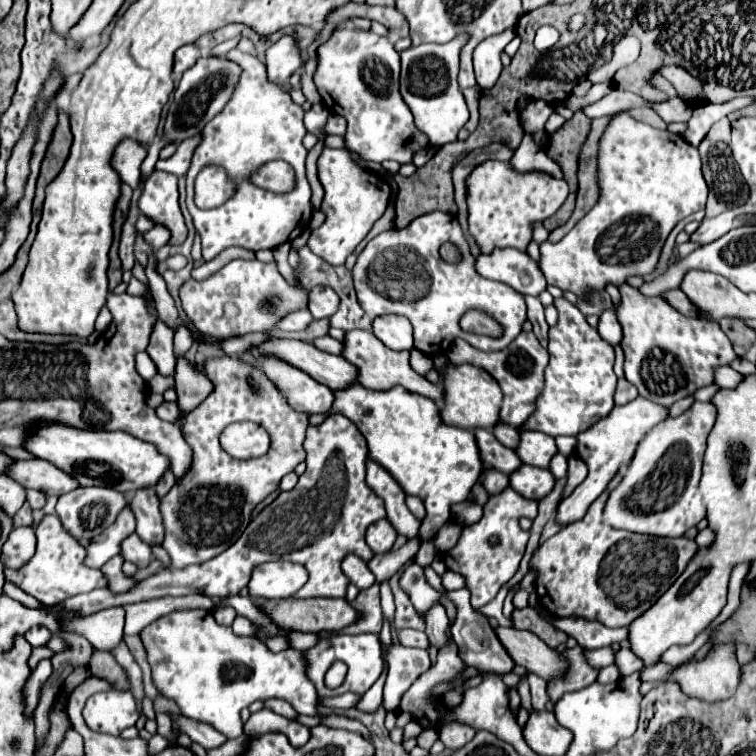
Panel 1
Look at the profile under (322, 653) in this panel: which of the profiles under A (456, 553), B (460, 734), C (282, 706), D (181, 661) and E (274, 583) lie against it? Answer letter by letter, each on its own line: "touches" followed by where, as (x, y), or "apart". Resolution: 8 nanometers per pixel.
A: apart
B: apart
C: apart
D: touches (307, 674)
E: apart

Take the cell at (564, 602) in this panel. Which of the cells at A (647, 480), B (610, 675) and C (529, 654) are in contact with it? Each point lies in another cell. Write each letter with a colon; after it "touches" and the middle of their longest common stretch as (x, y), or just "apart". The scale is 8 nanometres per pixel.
A: touches (631, 530)
B: apart
C: apart

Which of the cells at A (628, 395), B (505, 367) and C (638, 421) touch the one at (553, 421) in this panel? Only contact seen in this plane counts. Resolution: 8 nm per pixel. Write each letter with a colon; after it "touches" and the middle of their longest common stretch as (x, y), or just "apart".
A: touches (614, 392)
B: touches (540, 391)
C: touches (596, 421)

